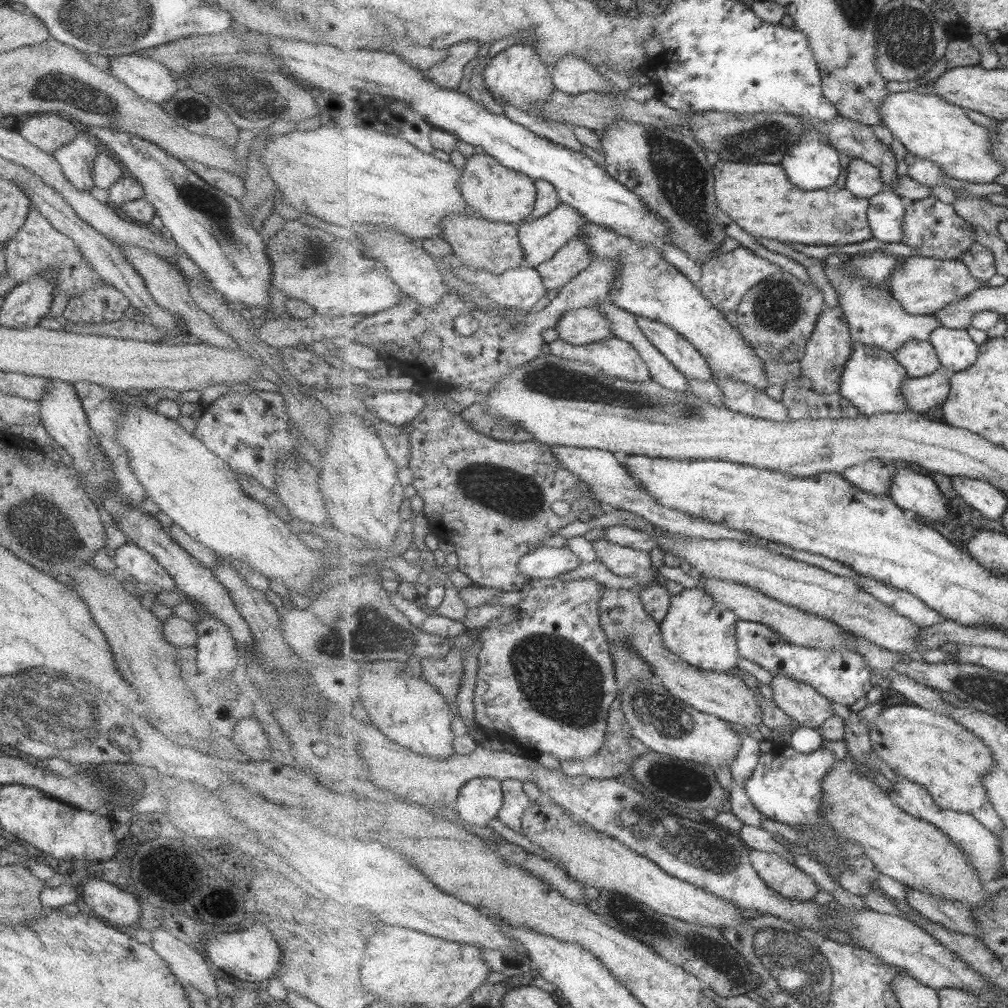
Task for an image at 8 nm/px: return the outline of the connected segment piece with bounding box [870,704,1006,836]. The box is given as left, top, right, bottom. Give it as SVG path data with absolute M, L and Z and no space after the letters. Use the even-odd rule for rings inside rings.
M919 705L885 706L883 712L870 724L874 752L885 762L896 776L902 776L921 784L934 797L934 801L951 812L967 813L975 816L981 824L999 836L999 830L1006 828L997 809L987 796L983 777L994 765L994 755L990 748L970 729L959 724L947 714L938 713Z

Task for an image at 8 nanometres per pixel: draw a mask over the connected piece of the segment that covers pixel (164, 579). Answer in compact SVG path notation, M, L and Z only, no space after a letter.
M125 543L119 546L111 559L116 566L116 576L127 582L130 588L140 595L144 592L175 591L181 599L185 599L165 569L161 568L150 554L140 550L135 544Z

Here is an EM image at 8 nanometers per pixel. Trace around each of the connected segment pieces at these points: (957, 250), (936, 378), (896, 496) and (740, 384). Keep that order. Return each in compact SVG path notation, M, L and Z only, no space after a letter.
M932 195L923 200L907 202L904 218L903 244L912 246L916 256L935 257L941 260L962 260L964 254L976 243L974 228L956 214L954 207Z
M939 370L929 376L909 377L902 390L909 411L926 413L948 400L951 392L950 376L946 370Z
M910 469L897 470L890 496L901 508L912 510L927 520L943 523L949 514L949 502L937 482Z
M715 374L713 381L722 390L725 407L734 412L777 422L793 420L782 400L773 400L763 389L739 379L715 379Z

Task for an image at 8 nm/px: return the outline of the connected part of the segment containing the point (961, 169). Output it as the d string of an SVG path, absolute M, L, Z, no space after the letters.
M901 91L891 93L882 100L882 120L892 136L902 143L906 150L914 155L915 160L932 160L938 164L946 176L957 180L966 180L967 182L983 183L995 182L999 174L1003 174L1006 169L994 157L994 148L992 148L993 136L989 129L976 124L967 116L965 109L957 104L951 104L942 96L937 96L934 92L918 94L914 91Z

